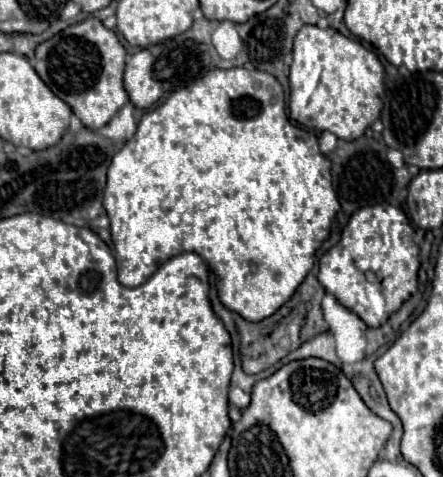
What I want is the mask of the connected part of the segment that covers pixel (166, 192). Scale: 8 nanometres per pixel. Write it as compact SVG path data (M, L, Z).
M214 68L194 80L190 86L184 86L176 92L172 92L166 102L148 114L142 116L136 134L130 138L130 142L124 144L124 148L112 158L112 164L108 168L108 184L104 190L104 208L110 218L110 230L114 240L114 256L118 266L118 282L124 286L140 286L146 282L160 264L164 264L168 258L180 254L180 246L184 252L196 252L202 256L208 266L218 276L218 294L222 304L228 310L238 312L242 318L250 322L258 322L262 318L272 316L298 288L298 284L306 278L310 268L314 266L314 252L320 248L320 244L330 234L330 222L340 210L336 192L332 188L332 176L330 176L330 160L320 154L318 142L314 134L308 134L296 126L292 126L286 118L286 100L280 88L280 82L270 76L270 84L260 82L260 76L256 72L250 72L246 68Z

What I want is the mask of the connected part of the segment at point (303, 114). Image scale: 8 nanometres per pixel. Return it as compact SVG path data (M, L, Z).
M306 24L298 30L294 38L294 60L290 66L290 118L300 126L328 130L342 140L356 140L364 134L364 130L380 118L382 110L382 94L384 94L384 68L376 52L364 48L358 40L350 40L334 28L318 28Z

